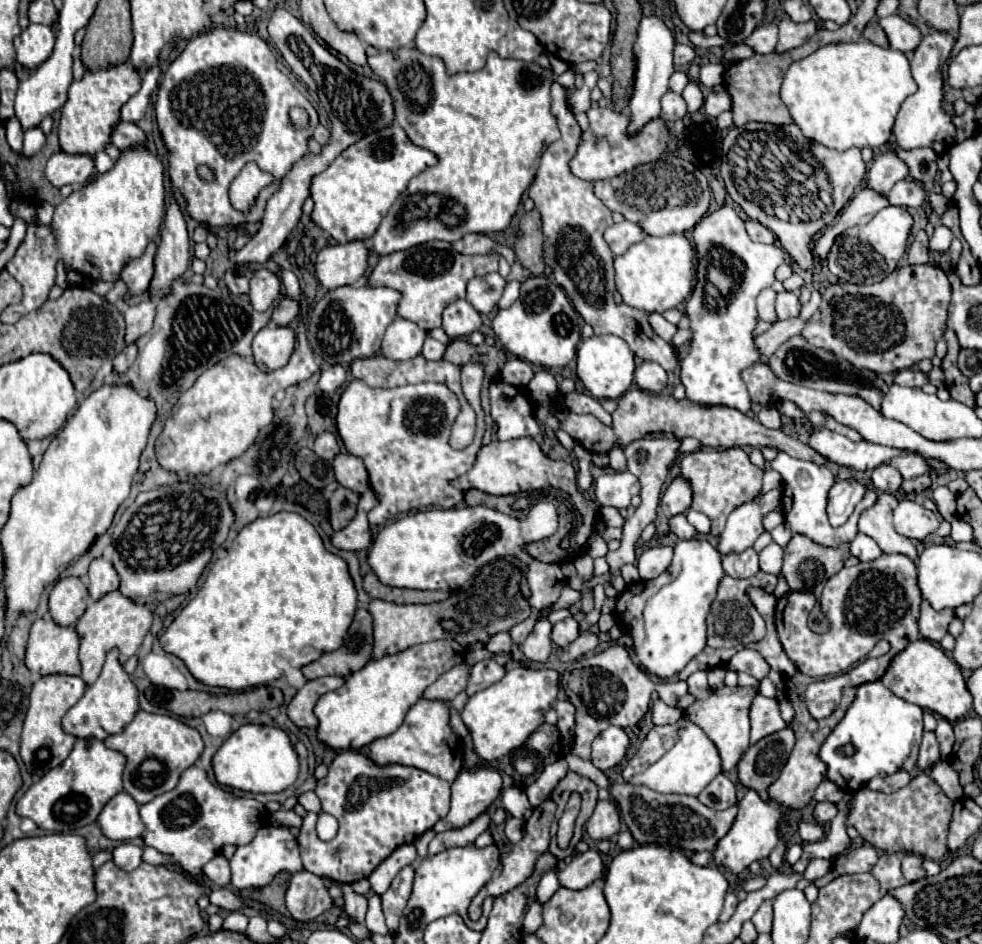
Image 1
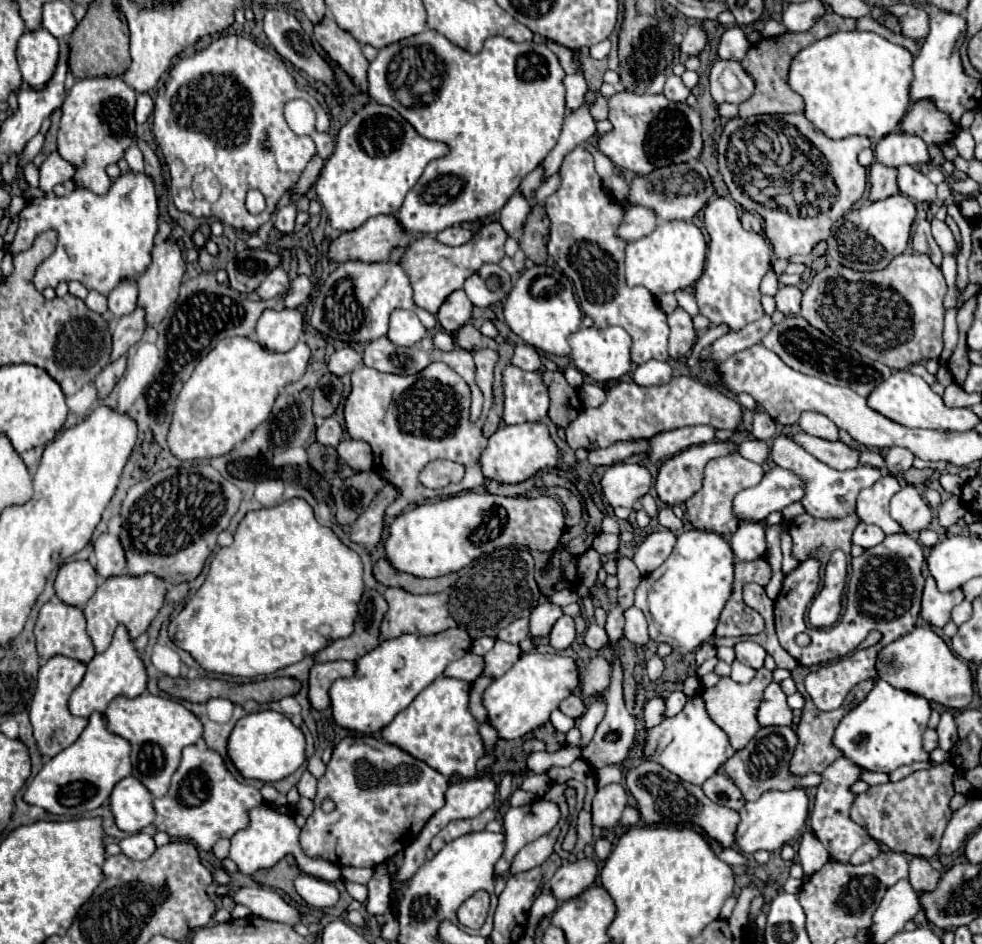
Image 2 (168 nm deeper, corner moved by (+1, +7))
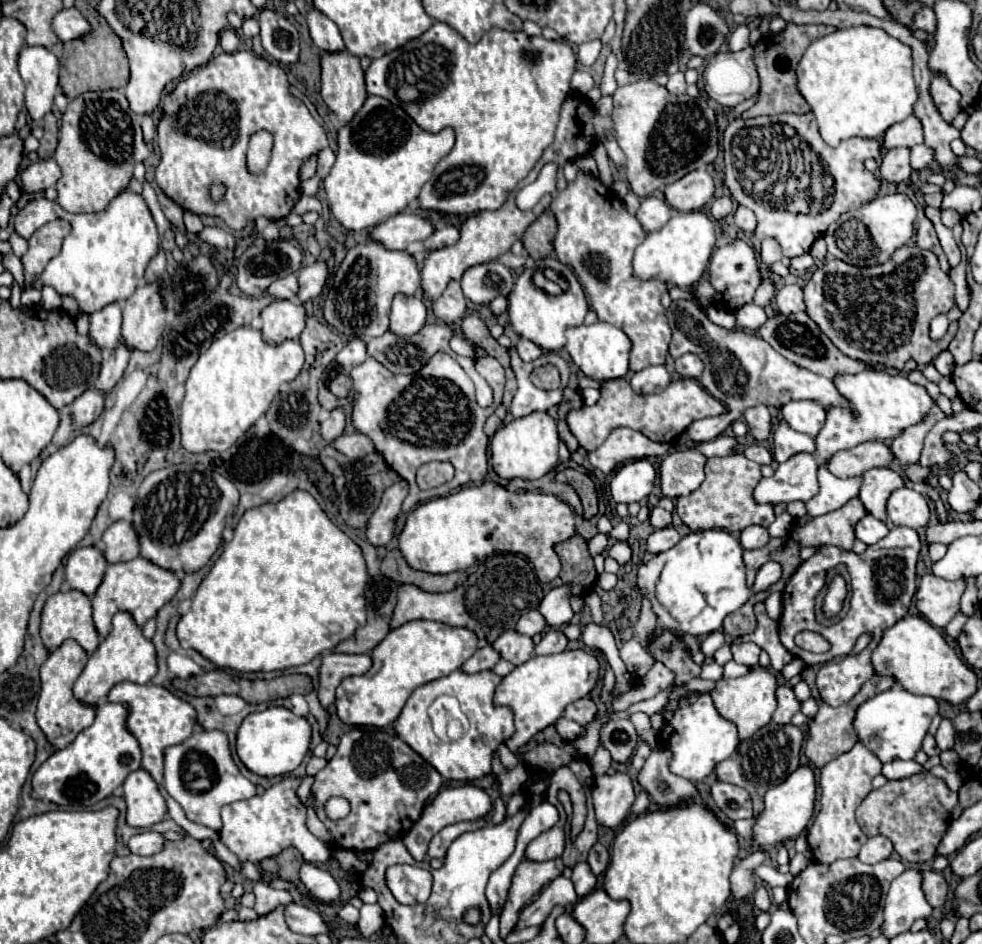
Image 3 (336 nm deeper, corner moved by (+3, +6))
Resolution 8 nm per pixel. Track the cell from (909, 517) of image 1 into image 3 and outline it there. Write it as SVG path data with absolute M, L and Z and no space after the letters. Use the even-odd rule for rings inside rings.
M904 486L894 490L888 498L888 518L894 522L894 526L908 526L914 530L924 528L930 518L928 502L922 494Z

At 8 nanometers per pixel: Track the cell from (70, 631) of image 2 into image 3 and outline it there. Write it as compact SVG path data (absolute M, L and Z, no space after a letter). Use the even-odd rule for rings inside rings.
M68 590L68 592L58 592L52 594L42 610L42 626L40 626L40 638L46 646L48 652L52 652L54 648L58 648L60 644L64 644L66 640L76 640L86 654L90 656L96 646L100 644L98 640L98 632L94 630L94 622L92 622L92 606L90 606L90 598L78 590Z

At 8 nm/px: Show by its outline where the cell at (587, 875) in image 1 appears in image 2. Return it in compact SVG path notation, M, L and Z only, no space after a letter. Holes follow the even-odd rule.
M590 859L566 863L548 881L548 887L558 901L568 901L568 897L578 897L584 889L588 889L594 883L596 873L596 863Z

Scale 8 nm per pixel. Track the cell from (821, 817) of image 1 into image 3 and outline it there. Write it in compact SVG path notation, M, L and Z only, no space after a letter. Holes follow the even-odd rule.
M856 744L852 750L852 760L832 760L820 770L820 812L816 814L810 830L808 830L808 842L814 852L816 862L836 862L840 858L854 858L860 850L860 846L868 840L866 834L860 830L860 826L854 820L854 810L858 802L862 802L872 786L872 778L878 776L882 770L882 762L870 754L862 744Z

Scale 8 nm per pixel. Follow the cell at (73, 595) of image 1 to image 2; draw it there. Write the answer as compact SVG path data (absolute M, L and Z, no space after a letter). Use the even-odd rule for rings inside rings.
M68 561L60 567L54 589L60 601L74 607L84 607L86 601L94 595L98 583L100 577L88 561Z

